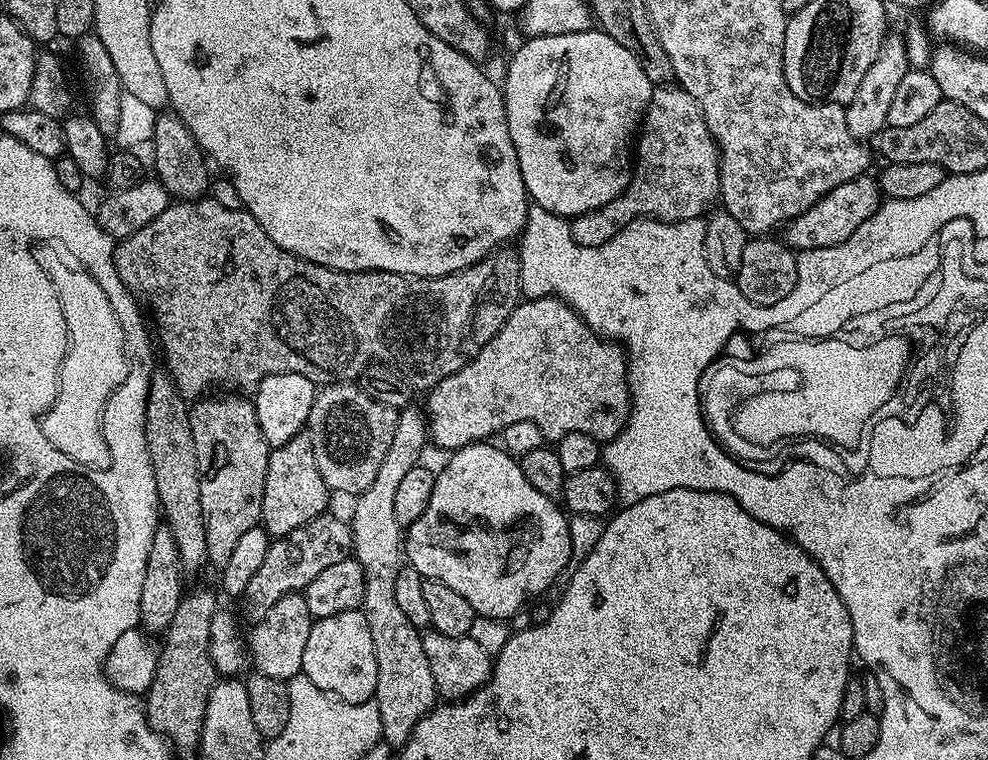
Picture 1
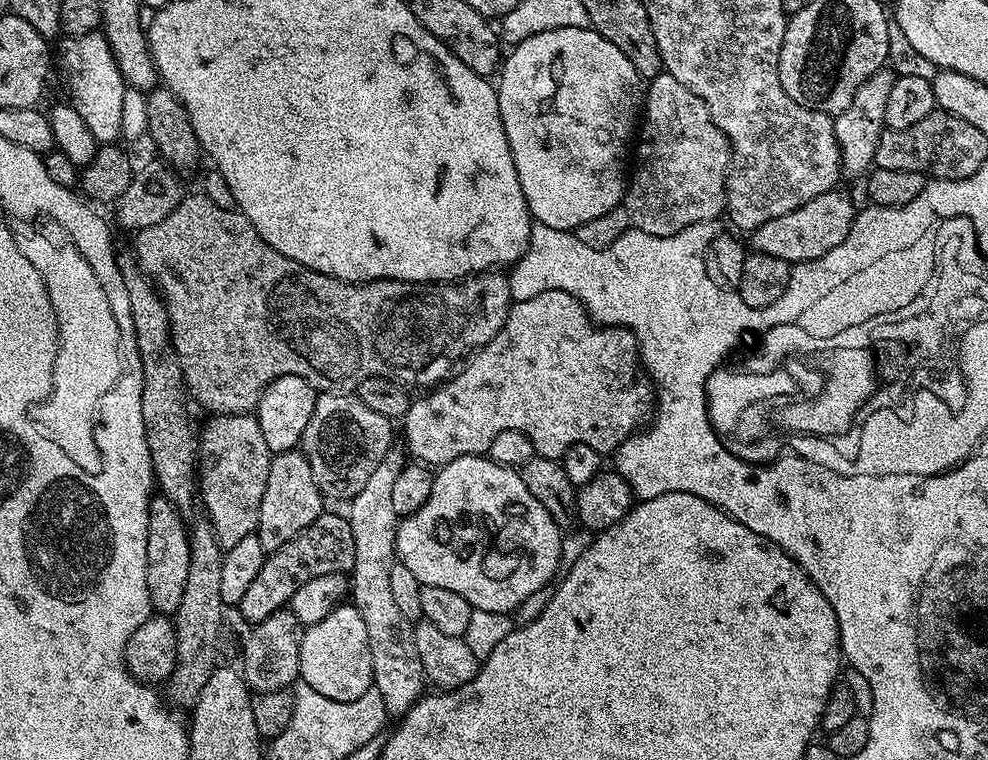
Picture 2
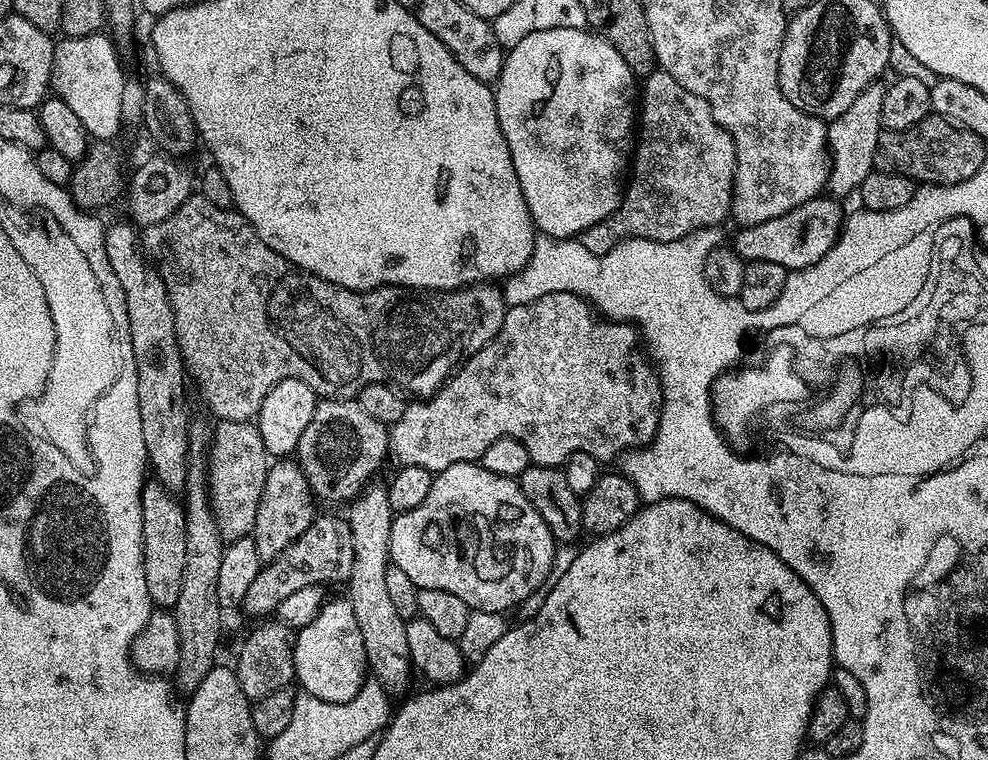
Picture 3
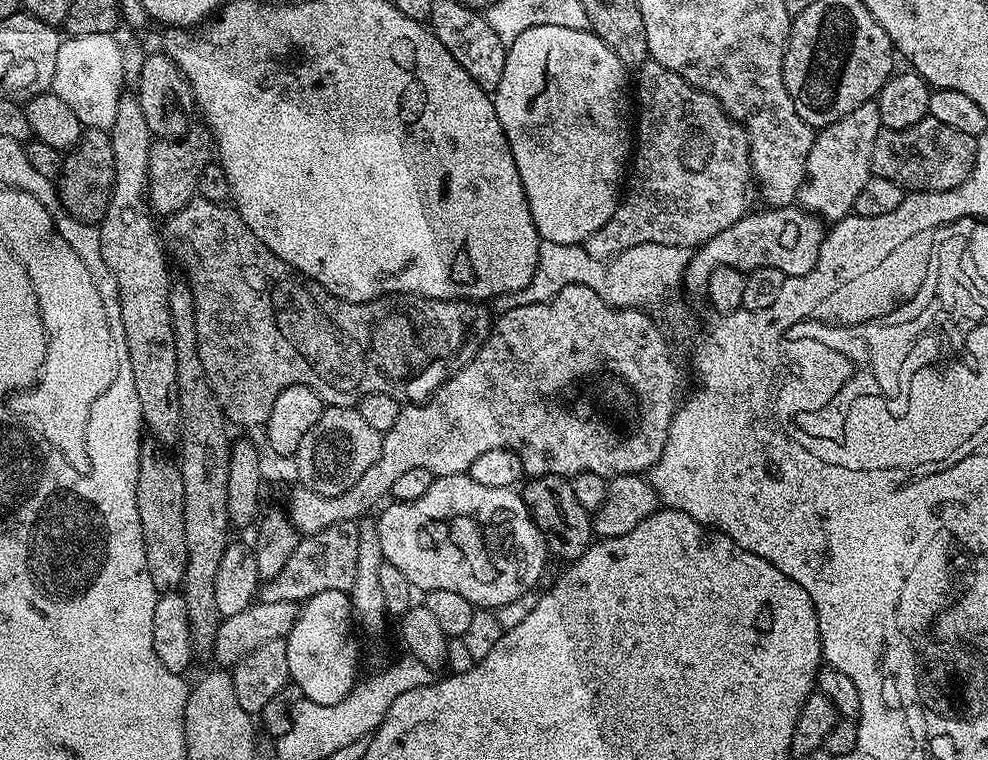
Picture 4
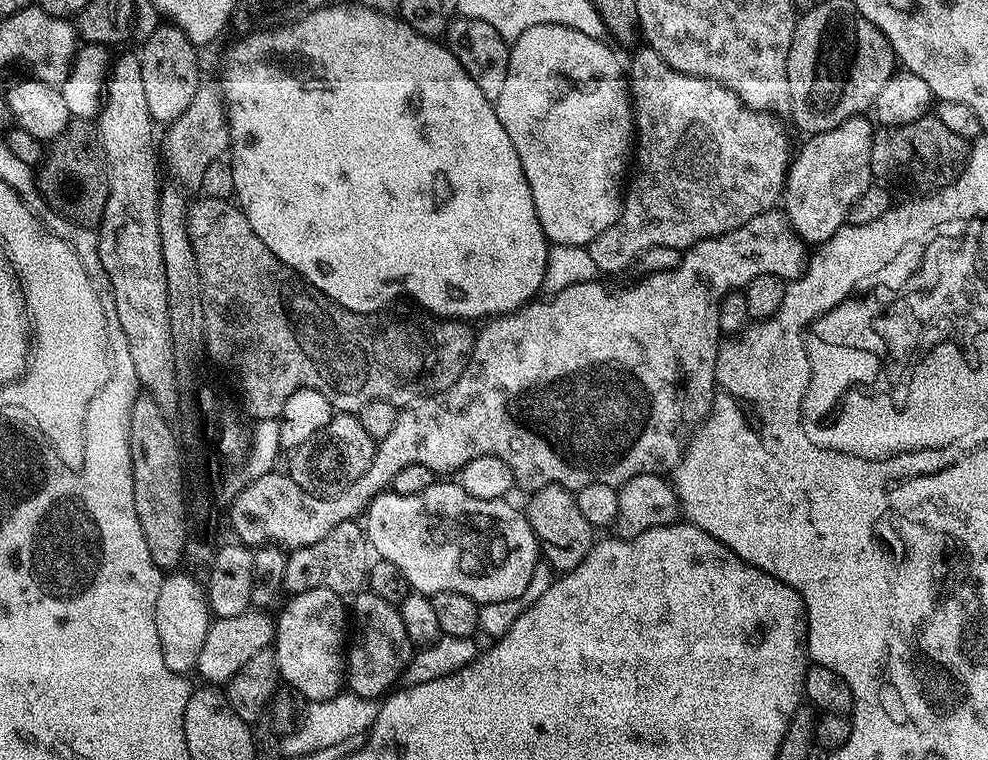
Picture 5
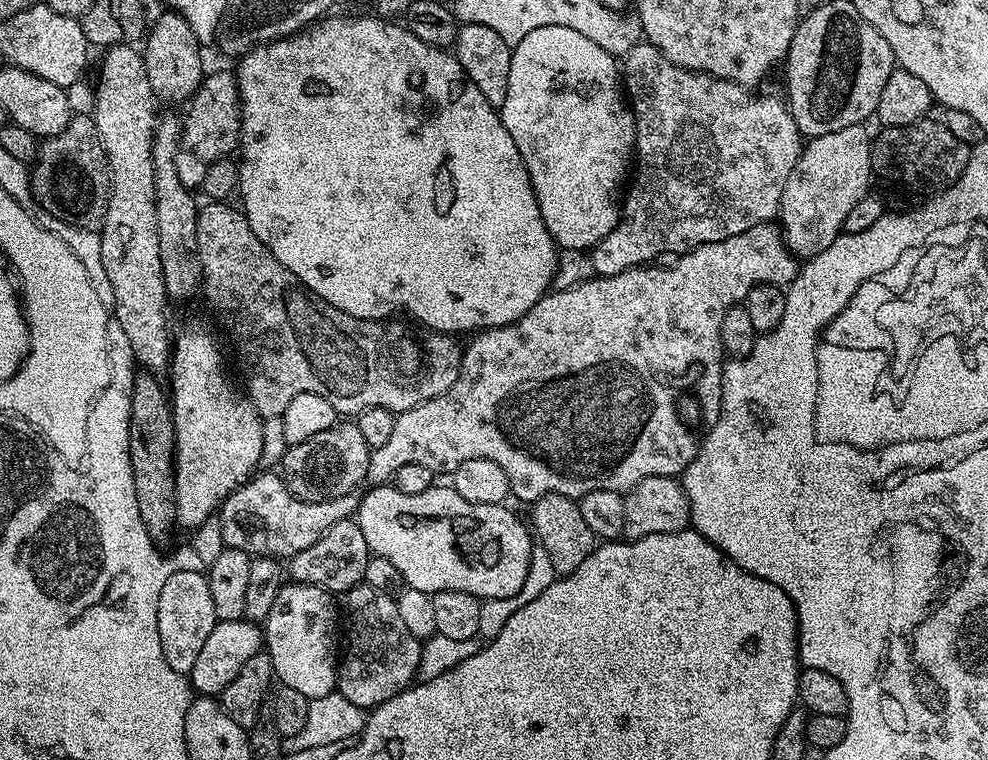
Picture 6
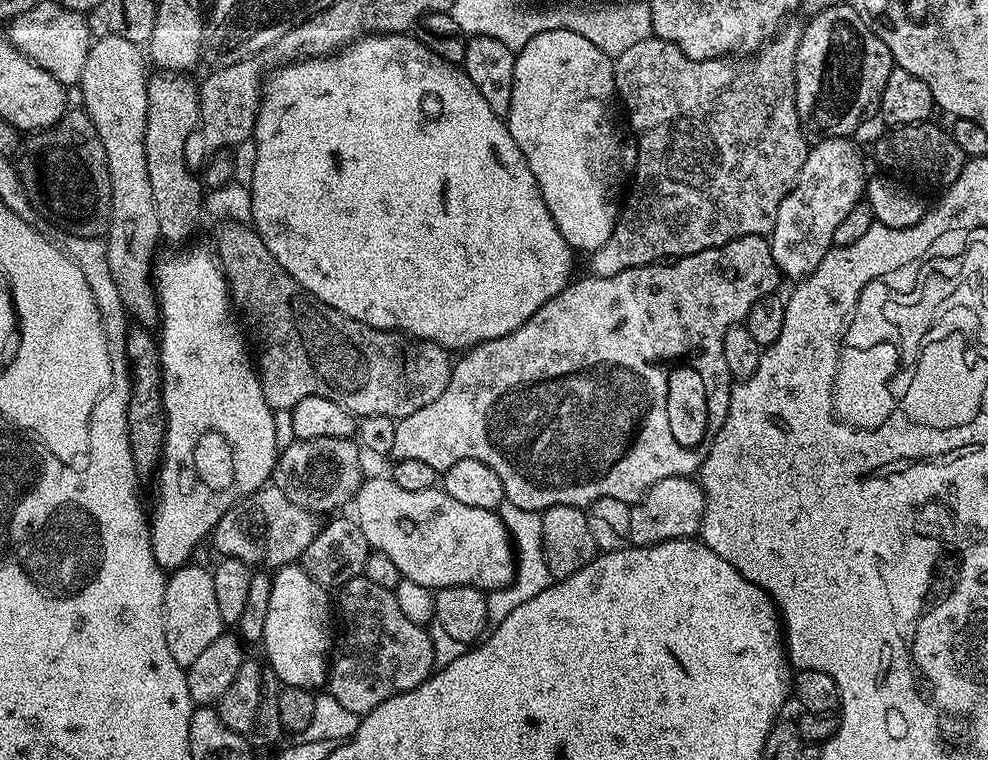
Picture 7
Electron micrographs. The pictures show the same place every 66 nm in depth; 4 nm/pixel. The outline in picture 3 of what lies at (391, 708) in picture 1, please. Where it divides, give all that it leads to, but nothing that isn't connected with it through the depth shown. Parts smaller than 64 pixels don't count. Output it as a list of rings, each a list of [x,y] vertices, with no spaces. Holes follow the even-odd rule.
[[[383,487],[371,488],[361,491],[351,501],[352,509],[346,512],[350,534],[354,534],[354,570],[350,570],[350,578],[346,581],[346,598],[354,606],[354,618],[358,618],[362,630],[371,675],[381,684],[392,686],[402,683],[410,673],[410,646],[406,646],[406,621],[392,605],[386,586],[386,570],[390,563],[388,543],[394,513],[387,491]]]

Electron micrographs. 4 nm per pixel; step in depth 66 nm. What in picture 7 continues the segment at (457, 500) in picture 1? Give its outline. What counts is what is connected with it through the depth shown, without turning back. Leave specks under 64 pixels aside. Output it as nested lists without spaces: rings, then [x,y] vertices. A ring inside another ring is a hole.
[[[376,476],[373,480],[365,479],[356,491],[354,519],[360,525],[362,534],[366,534],[369,549],[386,554],[386,558],[398,566],[401,577],[410,582],[418,582],[418,586],[426,586],[433,590],[450,586],[474,586],[481,590],[505,588],[512,583],[516,574],[516,554],[512,537],[499,515],[491,508],[478,506],[462,506],[462,502],[454,502],[450,494],[439,487],[430,490],[402,490],[392,479]]]

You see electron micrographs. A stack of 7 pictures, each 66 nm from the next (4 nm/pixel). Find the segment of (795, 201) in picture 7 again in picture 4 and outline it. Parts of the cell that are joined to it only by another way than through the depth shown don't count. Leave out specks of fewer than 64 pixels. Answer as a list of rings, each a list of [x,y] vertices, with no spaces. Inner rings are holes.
[[[875,102],[858,106],[858,110],[850,110],[846,118],[838,118],[838,122],[819,129],[810,146],[804,184],[798,197],[799,207],[825,222],[835,222],[849,215],[854,198],[858,198],[862,186],[866,186],[868,177],[872,175],[870,158],[874,154],[874,138],[878,138],[880,129],[880,115]]]

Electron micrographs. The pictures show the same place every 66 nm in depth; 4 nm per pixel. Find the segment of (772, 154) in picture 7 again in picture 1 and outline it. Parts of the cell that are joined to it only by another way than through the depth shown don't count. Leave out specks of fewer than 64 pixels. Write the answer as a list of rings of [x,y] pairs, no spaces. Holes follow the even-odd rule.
[[[653,87],[634,148],[634,164],[632,177],[622,194],[606,202],[606,206],[598,206],[598,210],[590,210],[571,221],[572,241],[582,246],[602,246],[635,220],[695,220],[703,217],[715,205],[712,203],[717,203],[720,194],[720,151],[716,149],[716,140],[706,126],[702,106],[698,106],[698,102],[690,98],[684,88]]]

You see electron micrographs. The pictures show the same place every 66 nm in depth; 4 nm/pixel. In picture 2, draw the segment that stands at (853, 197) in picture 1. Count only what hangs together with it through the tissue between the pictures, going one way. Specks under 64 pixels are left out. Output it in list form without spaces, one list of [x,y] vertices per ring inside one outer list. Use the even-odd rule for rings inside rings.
[[[833,190],[826,194],[818,194],[818,198],[810,198],[810,202],[806,202],[806,206],[798,206],[798,210],[790,210],[790,214],[782,214],[782,218],[770,218],[770,222],[758,226],[750,233],[751,251],[770,254],[770,258],[782,258],[788,264],[794,265],[814,258],[822,258],[822,254],[826,254],[826,250],[834,250],[834,246],[838,246],[838,242],[842,242],[842,238],[846,238],[846,234],[850,234],[850,226],[858,211],[857,205],[852,205],[851,198],[840,191]]]

